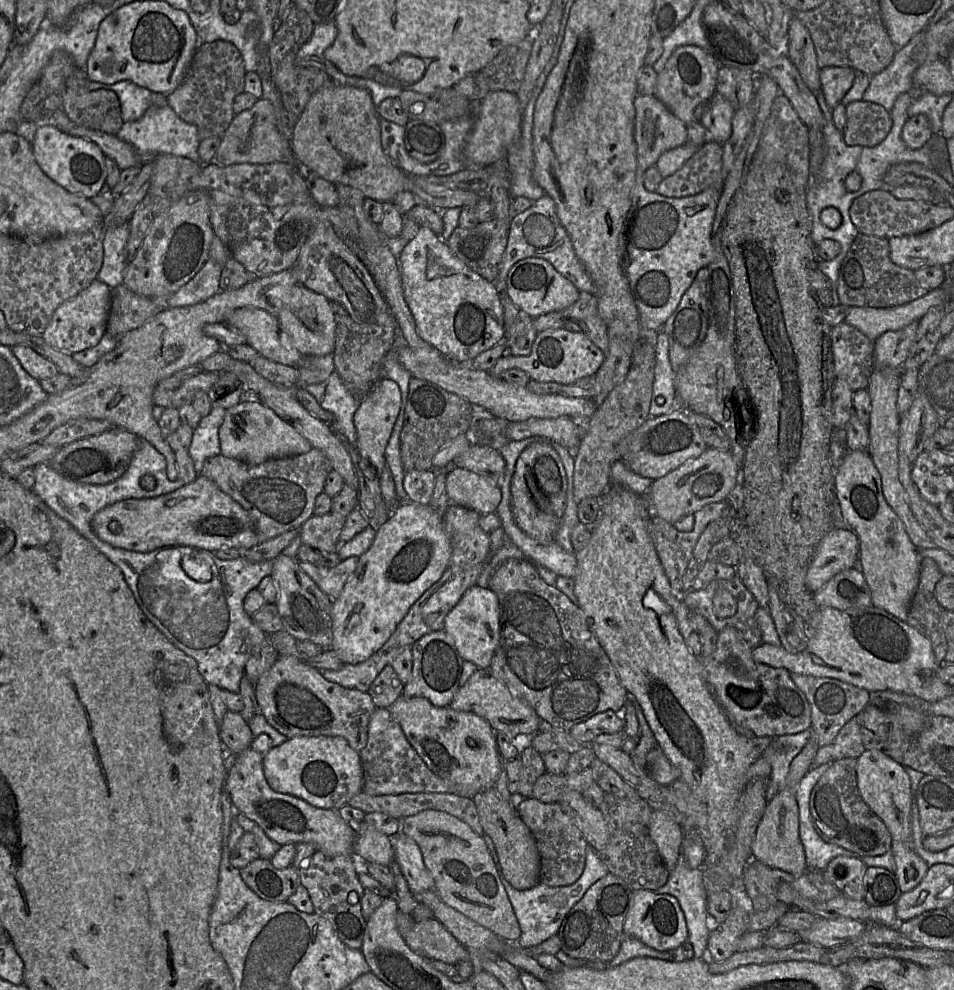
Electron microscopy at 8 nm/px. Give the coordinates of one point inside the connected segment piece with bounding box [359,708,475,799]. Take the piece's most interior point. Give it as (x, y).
(391, 766)

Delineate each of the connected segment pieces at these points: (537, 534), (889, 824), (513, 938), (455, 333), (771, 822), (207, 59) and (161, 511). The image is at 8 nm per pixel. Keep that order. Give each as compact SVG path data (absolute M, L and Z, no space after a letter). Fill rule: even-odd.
M553 441L529 445L518 457L511 478L511 511L517 526L541 545L556 541L557 531L566 508L567 478L561 458L552 447Z
M867 750L857 758L857 787L862 799L884 822L892 837L894 872L902 893L915 889L926 875L929 865L915 852L911 830L910 778L904 767L878 750Z
M423 810L400 821L400 833L413 839L434 880L439 898L449 907L505 942L517 942L521 930L490 852L483 840L465 822L438 810Z
M419 227L398 259L404 299L419 336L454 362L475 358L505 336L501 298L494 285L467 267L428 227Z
M812 735L802 751L792 760L784 787L767 803L752 844L753 859L794 876L801 876L807 872L805 851L799 837L799 809L796 791L802 778L811 769L818 748L816 737Z
M216 40L199 43L178 87L166 96L177 116L197 127L199 140L222 137L233 116L235 97L243 92L245 68L239 50L230 42Z
M203 475L167 494L126 499L107 506L93 516L91 528L113 547L136 552L173 546L208 551L237 548L243 551L260 543L247 511Z

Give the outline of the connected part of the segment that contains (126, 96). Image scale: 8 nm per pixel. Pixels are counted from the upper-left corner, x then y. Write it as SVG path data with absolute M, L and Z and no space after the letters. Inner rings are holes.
M121 81L111 85L89 82L87 88L90 91L104 89L116 93L124 122L132 122L140 119L151 106L151 100L156 93L130 81Z

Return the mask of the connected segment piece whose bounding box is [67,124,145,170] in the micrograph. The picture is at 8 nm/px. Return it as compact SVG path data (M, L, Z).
M74 124L74 127L67 133L95 143L106 158L113 159L121 170L142 165L145 162L145 159L131 144L120 140L114 135L87 129L77 124Z

